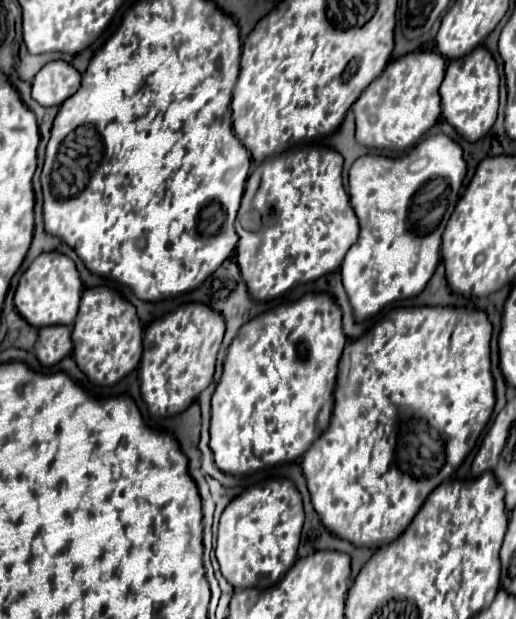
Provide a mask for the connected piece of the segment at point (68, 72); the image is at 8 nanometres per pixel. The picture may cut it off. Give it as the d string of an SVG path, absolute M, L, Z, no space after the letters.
M51 61L33 79L33 99L43 105L61 105L81 85L81 73L67 61Z

